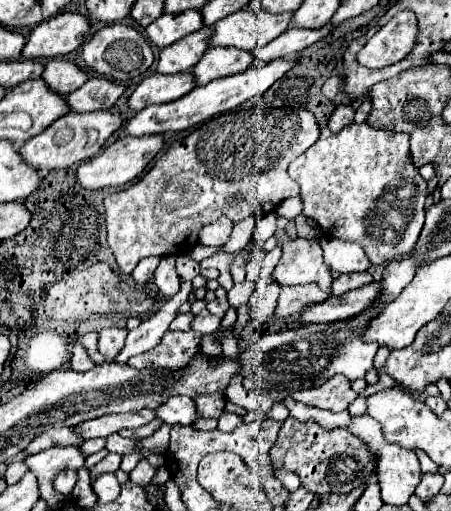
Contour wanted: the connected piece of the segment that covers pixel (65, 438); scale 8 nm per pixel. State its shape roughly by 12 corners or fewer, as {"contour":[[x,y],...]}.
{"contour":[[52,427],[24,451],[82,445],[76,427]]}

